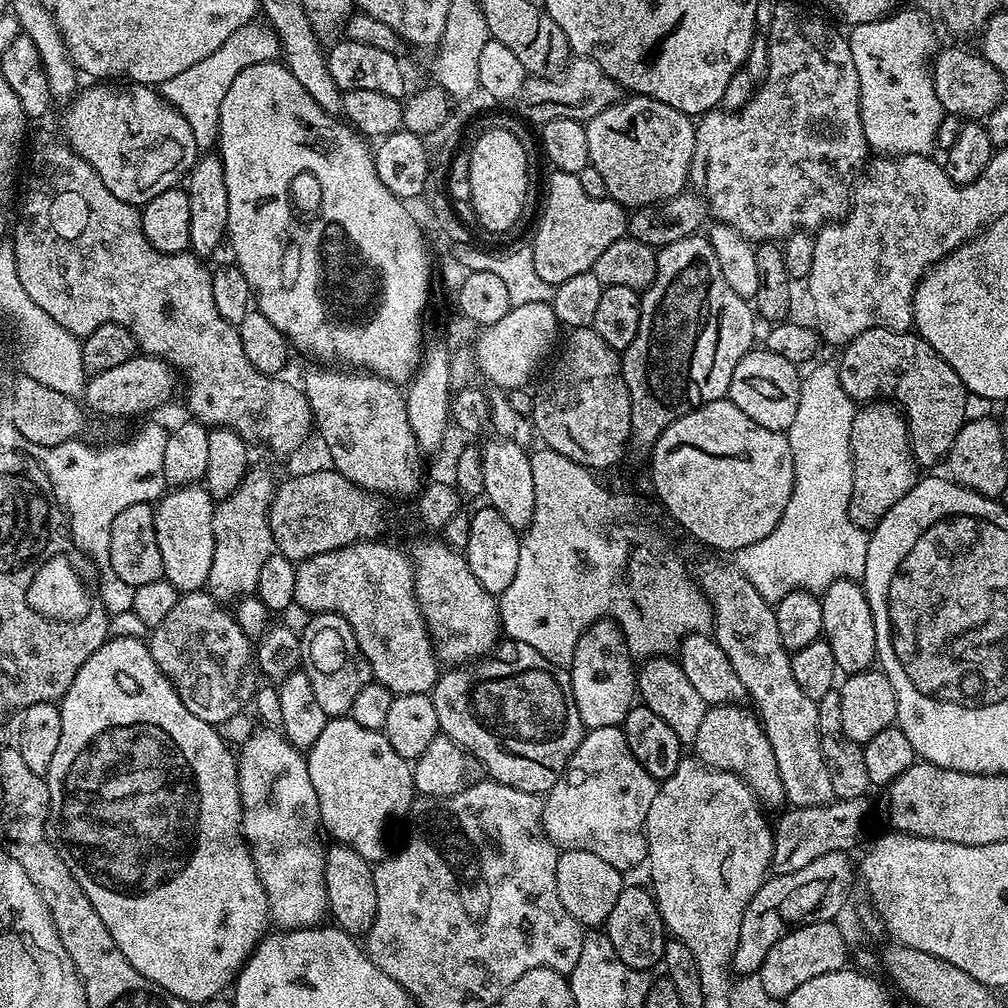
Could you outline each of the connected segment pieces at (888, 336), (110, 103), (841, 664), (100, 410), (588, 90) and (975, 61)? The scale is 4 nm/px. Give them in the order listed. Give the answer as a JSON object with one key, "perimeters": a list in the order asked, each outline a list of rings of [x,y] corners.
{"perimeters":[[[[871,328],[855,336],[849,344],[843,345],[844,352],[838,359],[842,390],[850,394],[857,402],[872,402],[877,398],[891,398],[904,413],[908,422],[908,441],[912,444],[912,454],[917,465],[924,470],[932,470],[936,463],[943,461],[948,455],[950,446],[954,446],[954,438],[958,438],[958,430],[962,430],[966,416],[966,400],[969,391],[962,378],[954,374],[954,370],[941,358],[915,331],[895,332],[889,328]]],[[[131,82],[93,84],[96,84],[93,88],[81,87],[71,97],[72,105],[64,112],[63,139],[68,147],[94,169],[114,198],[122,198],[122,202],[127,204],[143,206],[150,202],[150,198],[158,198],[162,190],[177,187],[192,171],[198,159],[190,122],[186,122],[180,111],[168,103],[155,87]]],[[[836,580],[825,588],[820,601],[822,606],[823,635],[830,650],[834,650],[834,662],[841,673],[866,672],[877,659],[874,618],[863,587],[854,580]]],[[[137,354],[130,362],[122,362],[122,366],[114,366],[91,377],[85,383],[82,400],[100,416],[136,416],[139,412],[152,412],[162,407],[171,398],[175,384],[178,380],[172,365],[157,356]]],[[[576,58],[563,69],[563,72],[564,76],[558,77],[557,80],[548,76],[528,76],[525,79],[522,90],[514,101],[514,107],[529,125],[539,126],[554,118],[587,122],[612,104],[620,103],[622,89],[619,82],[610,78],[610,74],[606,74],[606,70],[598,66],[598,62]]],[[[941,47],[932,64],[932,81],[938,94],[938,102],[950,116],[959,116],[968,122],[976,122],[988,116],[999,104],[1005,103],[1006,82],[1002,74],[983,54],[976,56],[964,48]]]]}

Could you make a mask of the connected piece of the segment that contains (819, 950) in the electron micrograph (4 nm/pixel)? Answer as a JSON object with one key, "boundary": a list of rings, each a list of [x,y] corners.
{"boundary":[[[819,920],[813,924],[801,924],[787,932],[781,940],[770,946],[770,954],[762,962],[759,974],[762,978],[765,997],[780,996],[786,998],[810,982],[810,978],[818,978],[818,974],[830,974],[845,967],[849,963],[850,949],[842,940],[837,926],[827,920]]]}

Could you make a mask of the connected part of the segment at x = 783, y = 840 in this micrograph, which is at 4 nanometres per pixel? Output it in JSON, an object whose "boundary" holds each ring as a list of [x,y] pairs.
{"boundary":[[[864,796],[858,798],[833,799],[830,804],[789,807],[789,812],[779,813],[780,821],[774,824],[772,833],[772,867],[777,876],[794,874],[794,870],[802,870],[802,866],[810,866],[814,858],[822,858],[822,854],[831,852],[847,853],[848,843],[860,836],[864,828],[864,819],[868,816],[868,804]]]}

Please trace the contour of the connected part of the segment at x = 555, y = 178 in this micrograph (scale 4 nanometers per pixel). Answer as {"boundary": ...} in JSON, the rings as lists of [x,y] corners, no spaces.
{"boundary":[[[552,170],[549,173],[542,192],[542,211],[530,236],[530,247],[538,275],[545,282],[558,285],[566,282],[566,278],[574,278],[574,274],[590,272],[610,242],[625,239],[628,216],[611,198],[590,198],[590,194],[582,190],[582,182],[578,182],[575,172]]]}

